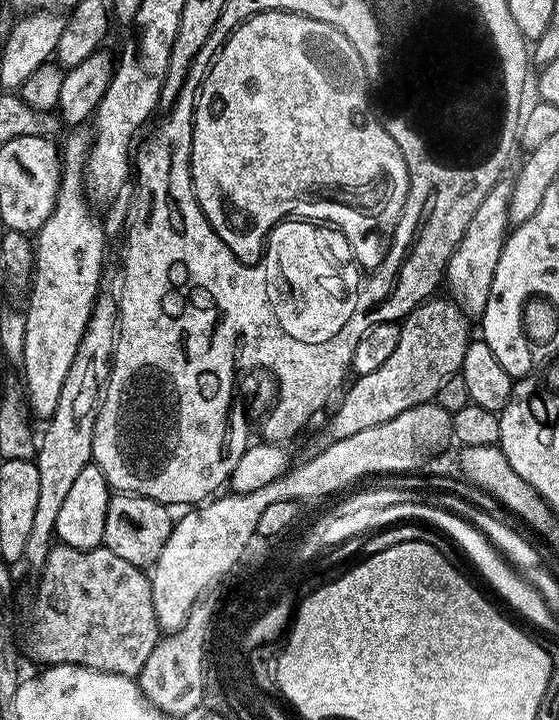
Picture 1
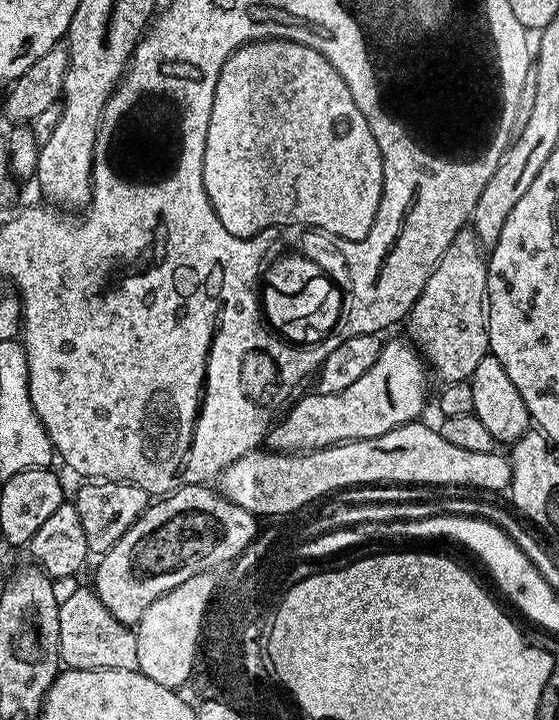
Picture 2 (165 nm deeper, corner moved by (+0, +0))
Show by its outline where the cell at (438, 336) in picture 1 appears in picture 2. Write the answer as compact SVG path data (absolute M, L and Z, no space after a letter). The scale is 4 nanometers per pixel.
M465 226L455 236L450 246L439 259L434 273L430 274L422 294L415 300L414 306L408 312L407 337L421 352L423 359L429 364L433 375L441 379L444 384L453 384L458 381L469 381L482 358L489 355L489 328L487 318L488 292L488 264L484 249L471 227Z

